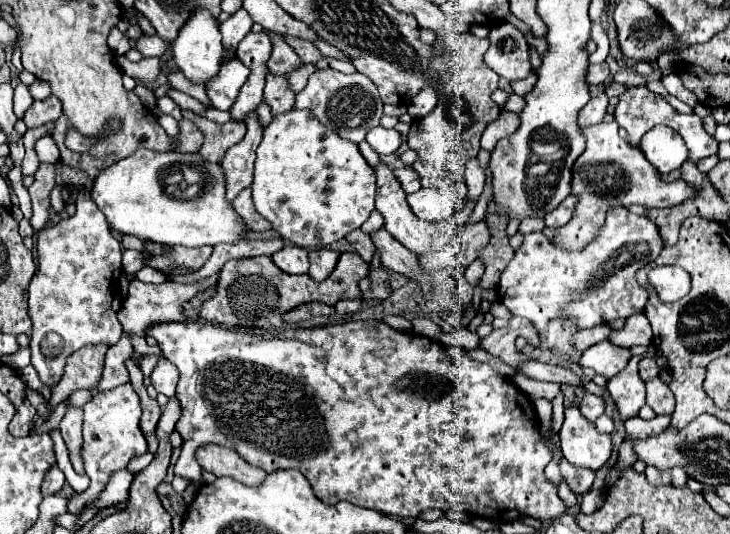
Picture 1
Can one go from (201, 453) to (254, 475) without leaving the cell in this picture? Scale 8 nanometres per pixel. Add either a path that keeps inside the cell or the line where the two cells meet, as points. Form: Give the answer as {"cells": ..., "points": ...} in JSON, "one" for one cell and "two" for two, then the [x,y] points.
{"cells":"one","points":[[233,471]]}

